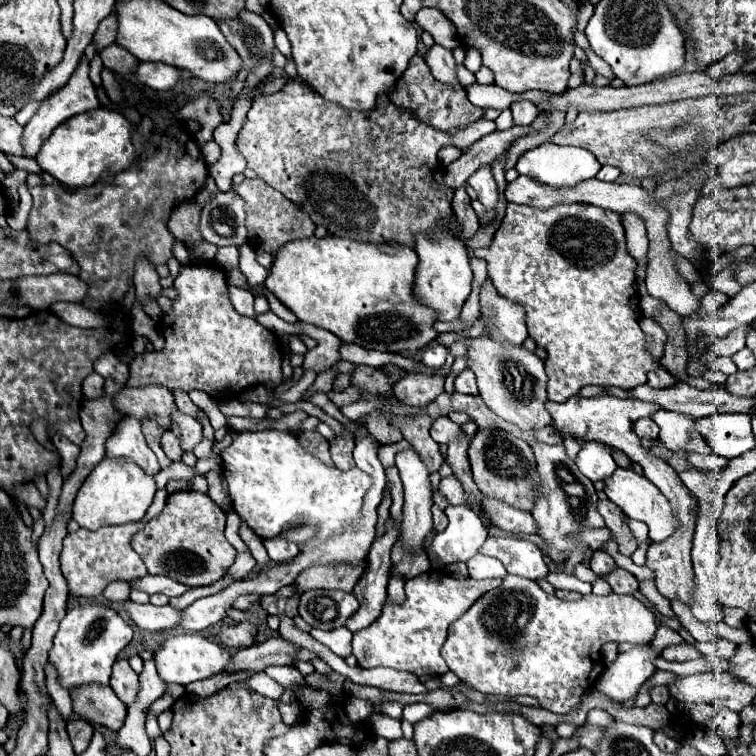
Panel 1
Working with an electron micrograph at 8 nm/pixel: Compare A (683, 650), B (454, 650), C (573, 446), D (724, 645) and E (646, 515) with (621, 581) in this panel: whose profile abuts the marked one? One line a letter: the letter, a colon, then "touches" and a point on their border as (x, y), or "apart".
A: apart
B: touches (621, 594)
C: apart
D: apart
E: apart

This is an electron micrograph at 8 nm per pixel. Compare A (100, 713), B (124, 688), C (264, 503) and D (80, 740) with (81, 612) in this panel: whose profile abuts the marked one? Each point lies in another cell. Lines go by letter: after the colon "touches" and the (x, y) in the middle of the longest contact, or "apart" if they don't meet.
A: touches (89, 684)
B: touches (111, 671)
C: apart
D: apart

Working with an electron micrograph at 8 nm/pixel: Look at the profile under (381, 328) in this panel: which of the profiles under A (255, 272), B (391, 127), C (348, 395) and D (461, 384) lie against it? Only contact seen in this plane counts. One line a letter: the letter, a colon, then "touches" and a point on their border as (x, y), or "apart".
A: touches (265, 277)
B: touches (371, 242)
C: apart
D: apart

